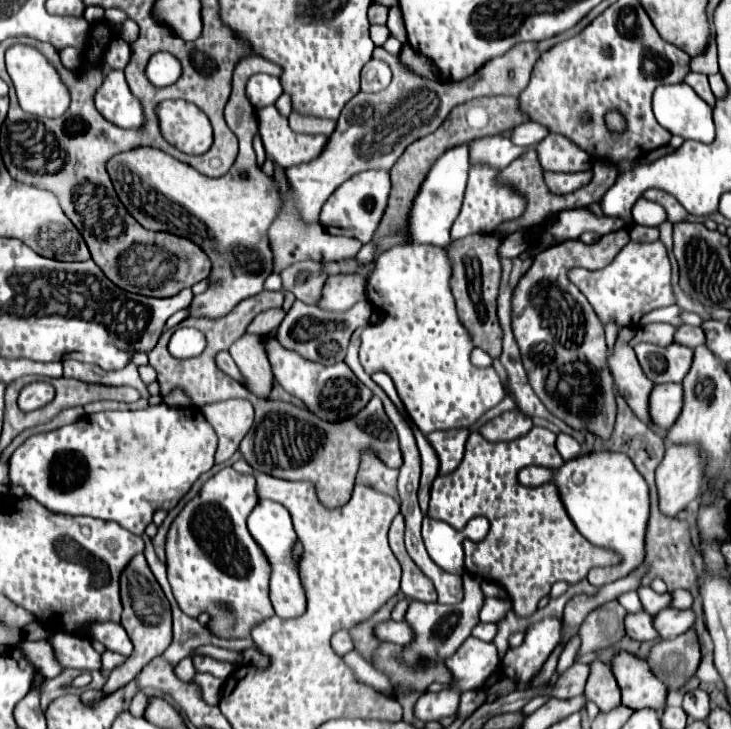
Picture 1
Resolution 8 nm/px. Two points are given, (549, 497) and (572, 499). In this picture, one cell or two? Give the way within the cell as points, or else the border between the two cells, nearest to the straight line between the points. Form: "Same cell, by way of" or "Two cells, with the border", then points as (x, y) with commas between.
Two cells, with the border (524, 486), (538, 487), (548, 482), (554, 482), (561, 494), (563, 505), (569, 514), (570, 520), (577, 527)

